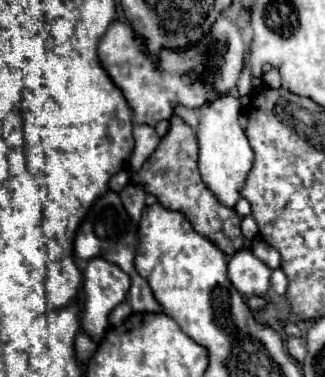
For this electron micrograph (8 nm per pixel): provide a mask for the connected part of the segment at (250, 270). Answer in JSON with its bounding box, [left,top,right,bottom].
[227,248,271,296]

